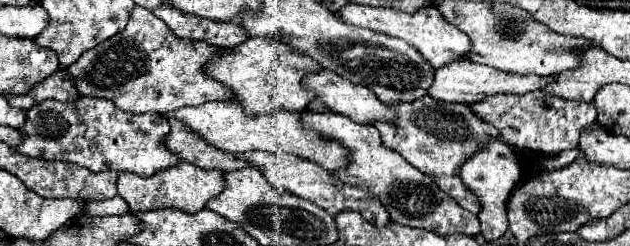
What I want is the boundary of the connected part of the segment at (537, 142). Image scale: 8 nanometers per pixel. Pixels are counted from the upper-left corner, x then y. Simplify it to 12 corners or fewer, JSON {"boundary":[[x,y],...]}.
{"boundary":[[500,93],[472,103],[514,147],[576,149],[592,105]]}

